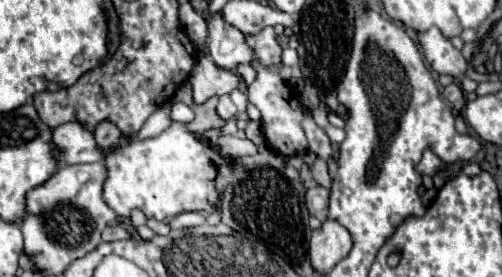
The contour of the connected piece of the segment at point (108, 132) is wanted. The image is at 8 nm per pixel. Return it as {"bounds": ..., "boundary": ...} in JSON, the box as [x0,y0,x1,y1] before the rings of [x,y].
{"bounds":[94,120,122,148],"boundary":[[[104,120],[104,122],[100,122],[100,124],[94,128],[94,136],[96,136],[96,142],[98,142],[100,148],[108,148],[108,146],[112,146],[114,142],[120,140],[122,132],[118,130],[118,126],[116,126],[114,122]]]}

